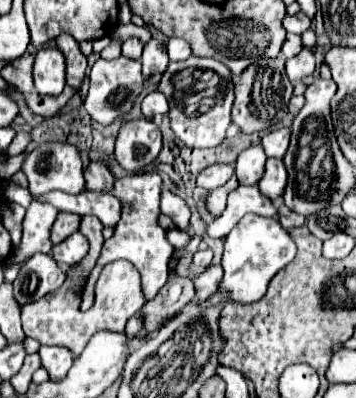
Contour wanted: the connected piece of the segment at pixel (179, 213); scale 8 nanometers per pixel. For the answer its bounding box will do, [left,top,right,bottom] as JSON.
[162,191,190,231]

